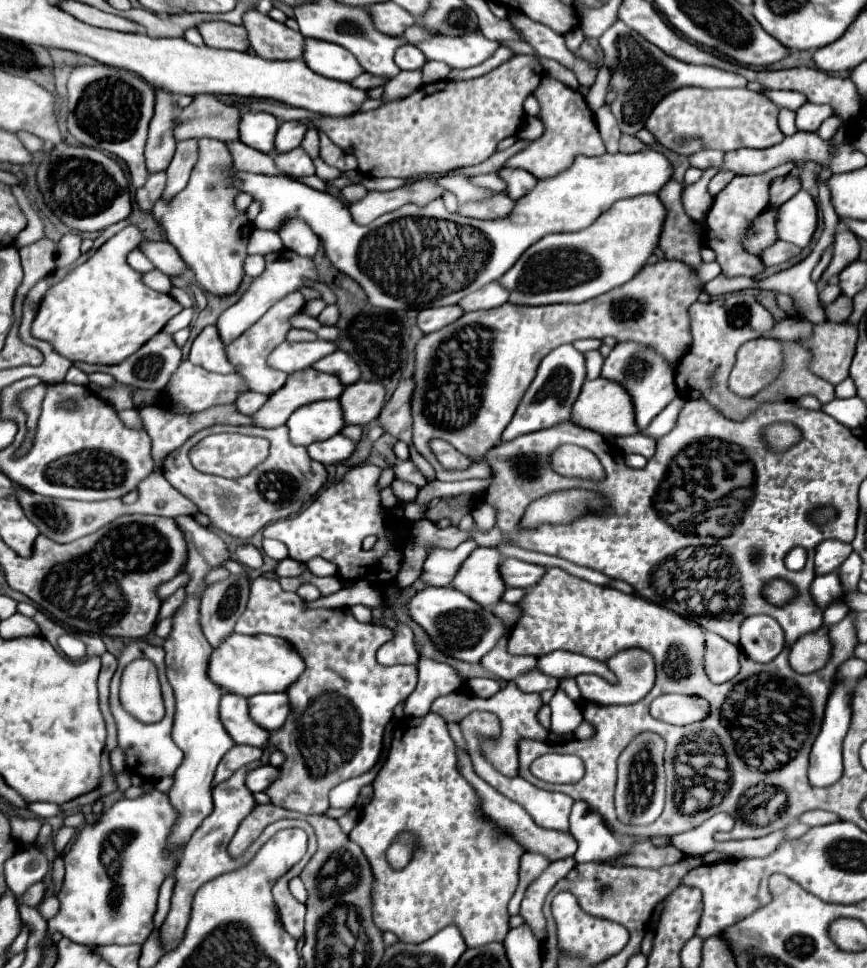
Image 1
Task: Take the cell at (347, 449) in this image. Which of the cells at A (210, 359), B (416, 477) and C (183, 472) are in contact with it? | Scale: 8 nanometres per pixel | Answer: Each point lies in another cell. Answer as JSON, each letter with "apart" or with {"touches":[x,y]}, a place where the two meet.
{"A":"apart","B":"apart","C":{"touches":[313,458]}}

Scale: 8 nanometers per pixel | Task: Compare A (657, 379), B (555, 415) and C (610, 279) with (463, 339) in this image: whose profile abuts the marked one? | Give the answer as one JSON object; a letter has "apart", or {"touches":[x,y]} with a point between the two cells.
{"A":{"touches":[651,348]},"B":{"touches":[530,384]},"C":{"touches":[578,302]}}

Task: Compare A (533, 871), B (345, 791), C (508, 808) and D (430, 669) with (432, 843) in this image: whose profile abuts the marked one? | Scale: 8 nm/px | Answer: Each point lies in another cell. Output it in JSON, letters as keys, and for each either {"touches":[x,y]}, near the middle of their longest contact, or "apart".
{"A":{"touches":[517,884]},"B":{"touches":[377,773]},"C":{"touches":[482,808]},"D":{"touches":[417,715]}}

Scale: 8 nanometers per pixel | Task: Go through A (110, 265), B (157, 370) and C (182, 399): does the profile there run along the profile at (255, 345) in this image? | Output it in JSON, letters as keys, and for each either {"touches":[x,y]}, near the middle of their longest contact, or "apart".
{"A":"apart","B":"apart","C":{"touches":[245,379]}}

